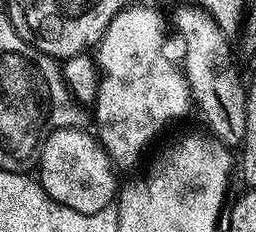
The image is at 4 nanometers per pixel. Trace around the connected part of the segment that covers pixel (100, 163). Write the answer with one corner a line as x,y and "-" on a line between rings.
83,127
54,129
45,139
37,158
37,165
40,165
37,180
43,190
57,203
73,207
73,211
78,213
96,213
106,209
117,197
116,166
98,136
87,131

